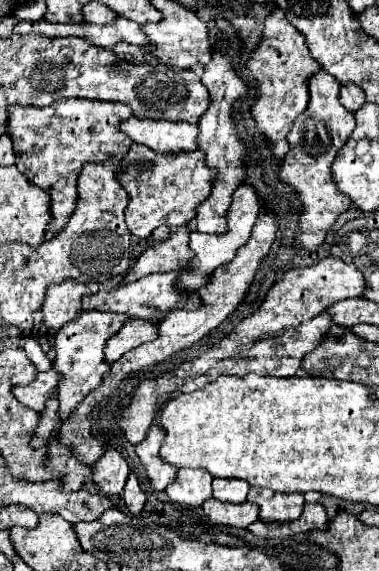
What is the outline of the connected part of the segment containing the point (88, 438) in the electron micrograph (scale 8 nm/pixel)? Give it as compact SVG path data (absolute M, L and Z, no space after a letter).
M81 402L71 416L61 424L61 444L69 446L69 450L75 454L79 462L85 462L85 466L93 468L97 460L103 456L103 444L91 436L89 426L89 414L97 402Z

